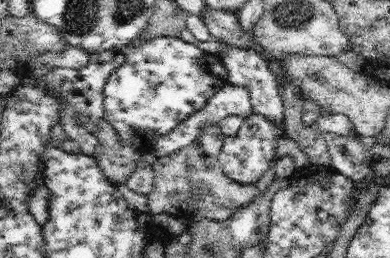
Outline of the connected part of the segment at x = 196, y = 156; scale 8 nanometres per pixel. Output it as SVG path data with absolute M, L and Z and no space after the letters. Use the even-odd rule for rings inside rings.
M219 124L208 125L195 143L157 157L152 165L153 190L147 195L147 206L152 216L167 212L179 219L191 220L198 214L210 220L223 221L260 194L256 185L240 184L223 171L219 154L224 137Z

